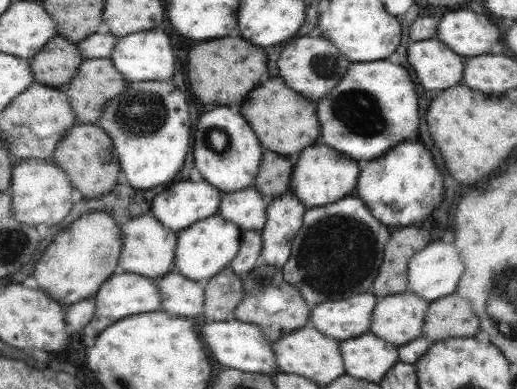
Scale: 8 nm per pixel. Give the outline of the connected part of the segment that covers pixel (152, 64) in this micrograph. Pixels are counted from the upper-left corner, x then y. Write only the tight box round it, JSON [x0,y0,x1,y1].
[108,31,174,82]

